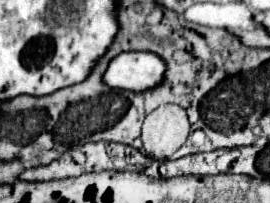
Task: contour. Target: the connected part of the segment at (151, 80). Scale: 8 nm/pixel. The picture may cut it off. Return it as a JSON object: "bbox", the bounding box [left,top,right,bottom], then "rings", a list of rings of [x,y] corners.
{"bbox":[104,52,166,92],"rings":[[[124,52],[116,56],[104,82],[110,88],[122,88],[130,92],[146,92],[158,88],[166,78],[166,62],[152,52]]]}

